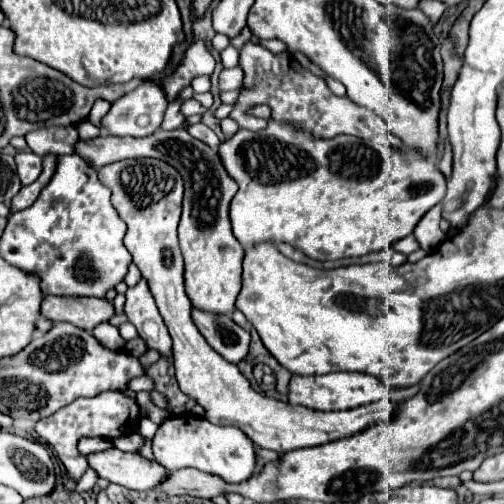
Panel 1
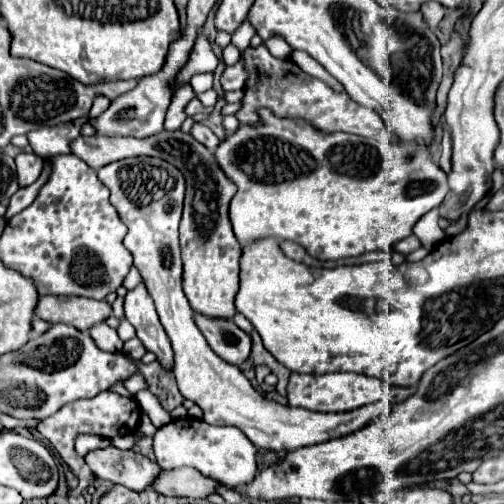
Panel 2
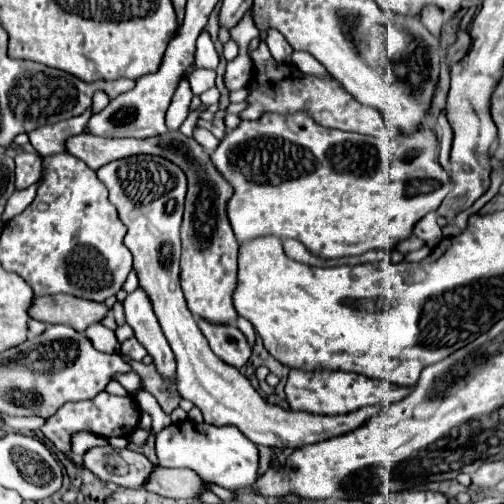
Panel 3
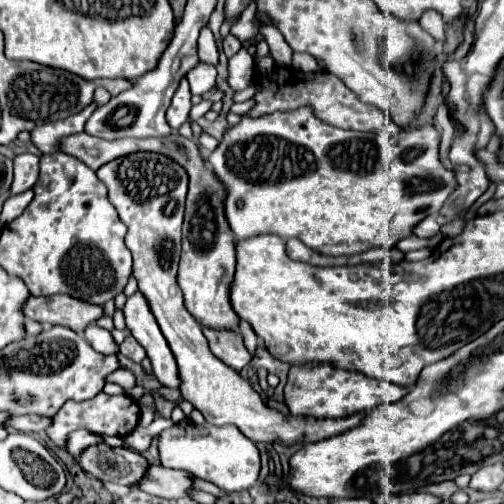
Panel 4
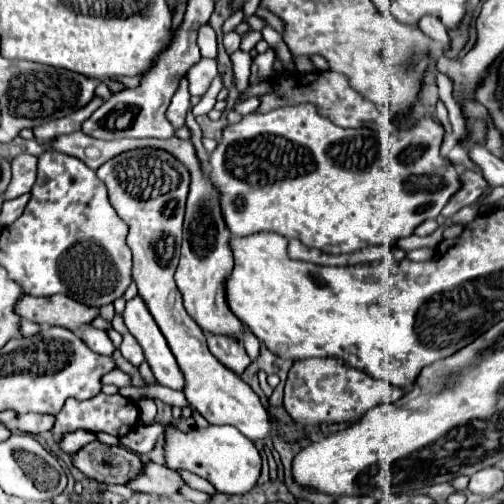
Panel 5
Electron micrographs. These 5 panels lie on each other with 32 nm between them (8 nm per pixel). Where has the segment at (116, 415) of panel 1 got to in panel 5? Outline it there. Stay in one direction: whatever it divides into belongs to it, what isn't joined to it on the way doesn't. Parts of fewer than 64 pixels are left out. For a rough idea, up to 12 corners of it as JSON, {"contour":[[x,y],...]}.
{"contour":[[120,394],[68,400],[52,434],[84,428],[124,436],[138,406]]}

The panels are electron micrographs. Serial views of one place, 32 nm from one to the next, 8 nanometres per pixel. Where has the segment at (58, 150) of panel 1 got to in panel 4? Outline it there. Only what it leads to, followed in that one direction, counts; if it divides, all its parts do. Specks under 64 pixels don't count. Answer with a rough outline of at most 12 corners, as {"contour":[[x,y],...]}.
{"contour":[[92,102],[84,112],[32,130],[32,142],[42,154],[56,152],[64,136],[84,130],[96,110]]}

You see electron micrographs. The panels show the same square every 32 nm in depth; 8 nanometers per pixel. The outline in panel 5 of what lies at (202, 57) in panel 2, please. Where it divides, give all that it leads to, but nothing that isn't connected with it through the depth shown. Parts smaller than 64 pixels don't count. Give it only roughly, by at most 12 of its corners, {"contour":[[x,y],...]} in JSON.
{"contour":[[210,24],[198,32],[202,56],[216,58],[216,34]]}

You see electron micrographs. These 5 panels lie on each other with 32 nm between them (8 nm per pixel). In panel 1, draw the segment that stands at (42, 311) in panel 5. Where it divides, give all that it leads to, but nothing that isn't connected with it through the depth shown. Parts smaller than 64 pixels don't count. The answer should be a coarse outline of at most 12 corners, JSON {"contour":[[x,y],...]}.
{"contour":[[44,296],[40,314],[92,330],[114,306],[100,298]]}

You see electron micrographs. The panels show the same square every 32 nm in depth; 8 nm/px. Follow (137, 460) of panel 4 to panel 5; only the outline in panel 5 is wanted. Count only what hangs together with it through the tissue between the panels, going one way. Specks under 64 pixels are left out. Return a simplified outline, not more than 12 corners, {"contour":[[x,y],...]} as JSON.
{"contour":[[98,440],[72,464],[100,484],[126,484],[140,458]]}

